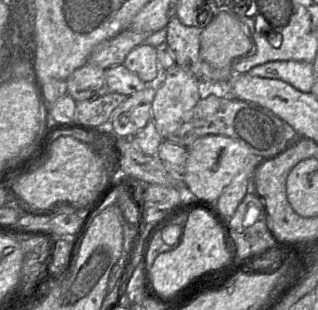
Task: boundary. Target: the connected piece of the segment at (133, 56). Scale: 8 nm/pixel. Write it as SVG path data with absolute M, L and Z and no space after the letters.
M146 43L129 52L123 65L148 85L155 85L162 75L157 61L156 47Z

